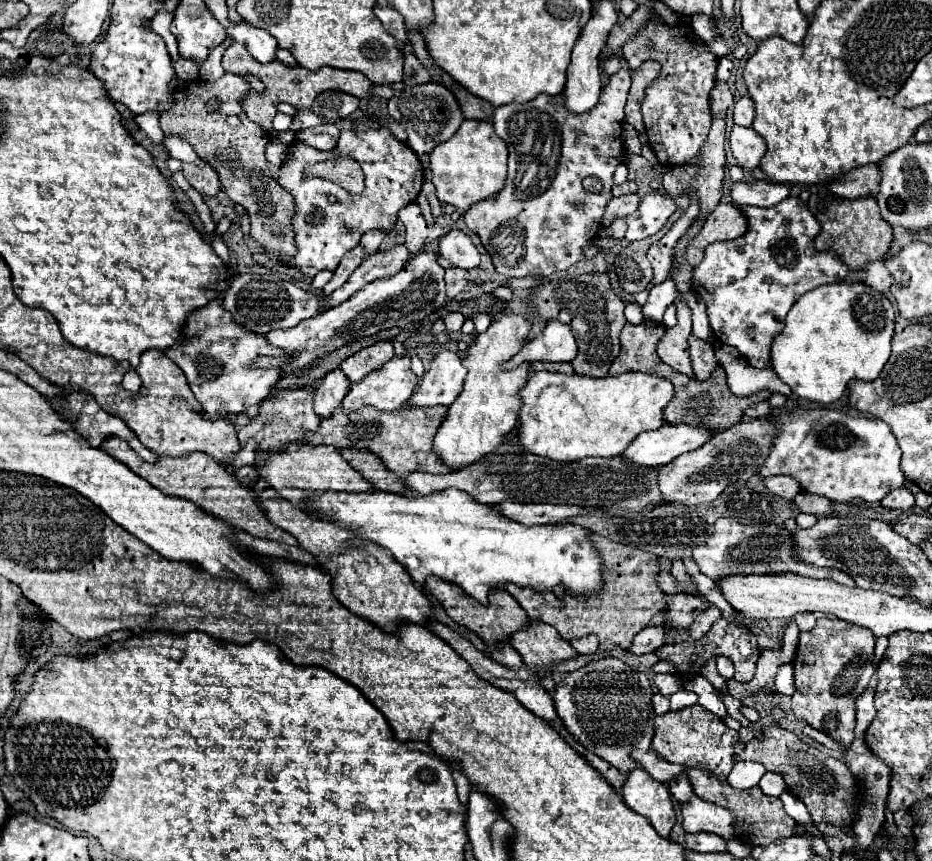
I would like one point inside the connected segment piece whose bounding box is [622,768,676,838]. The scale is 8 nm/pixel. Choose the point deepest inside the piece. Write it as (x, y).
(643, 794)

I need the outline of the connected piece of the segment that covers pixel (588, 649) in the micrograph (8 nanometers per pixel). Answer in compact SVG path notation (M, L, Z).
M588 634L584 638L573 639L570 644L580 654L596 654L596 650L598 650L598 638L594 634Z

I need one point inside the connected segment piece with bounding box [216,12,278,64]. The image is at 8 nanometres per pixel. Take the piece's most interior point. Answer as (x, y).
(258, 42)

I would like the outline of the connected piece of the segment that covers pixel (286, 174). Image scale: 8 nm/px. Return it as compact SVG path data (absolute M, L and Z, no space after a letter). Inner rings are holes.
M384 126L378 130L364 132L342 130L336 148L328 152L316 150L300 140L294 140L288 146L286 160L282 162L278 174L278 184L288 190L296 200L294 232L298 254L290 260L290 266L302 270L308 278L314 278L324 268L334 270L340 264L342 256L360 242L364 232L372 228L382 228L386 232L394 230L398 212L416 200L422 190L422 180L424 174L420 158ZM332 156L350 156L362 166L366 178L366 188L362 194L348 194L334 182L322 178L302 178L306 164L322 162ZM330 196L334 196L332 204Z

